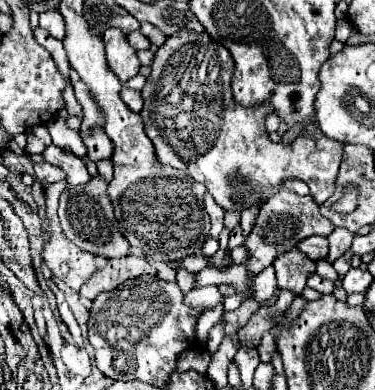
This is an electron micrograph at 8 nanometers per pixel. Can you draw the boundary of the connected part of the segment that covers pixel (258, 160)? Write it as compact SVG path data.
M181 30L175 36L169 36L167 42L157 50L151 68L153 72L143 86L145 106L141 110L141 118L147 136L155 146L155 154L161 164L179 168L193 176L197 182L203 182L221 208L243 210L255 202L263 204L269 196L279 192L281 182L291 176L297 176L309 186L310 195L318 204L323 204L333 195L343 144L325 138L319 128L309 128L309 132L299 134L291 144L271 142L265 130L265 116L273 114L273 108L269 108L269 104L259 104L257 108L241 108L233 100L231 76L235 64L229 50L225 50L217 40L207 34Z

